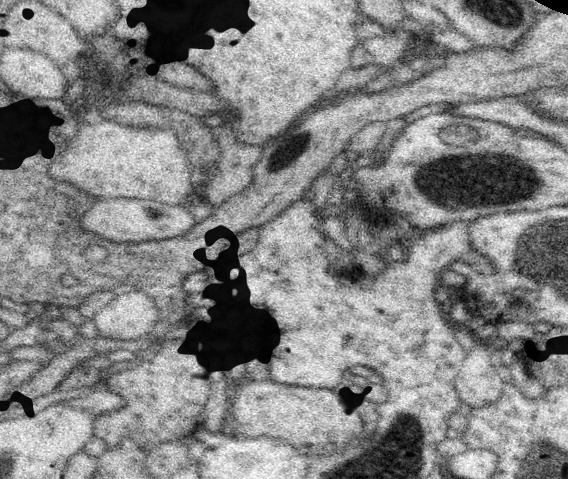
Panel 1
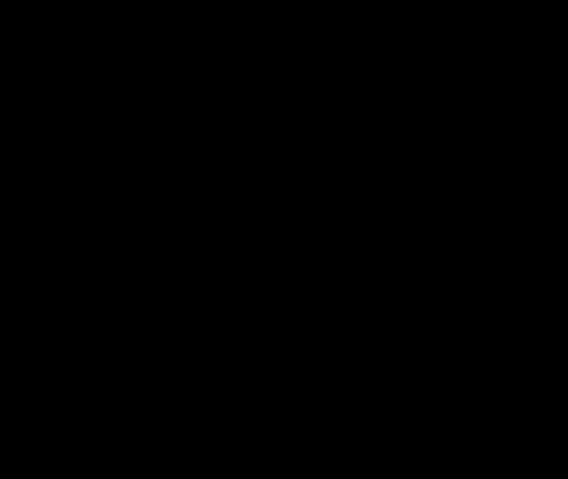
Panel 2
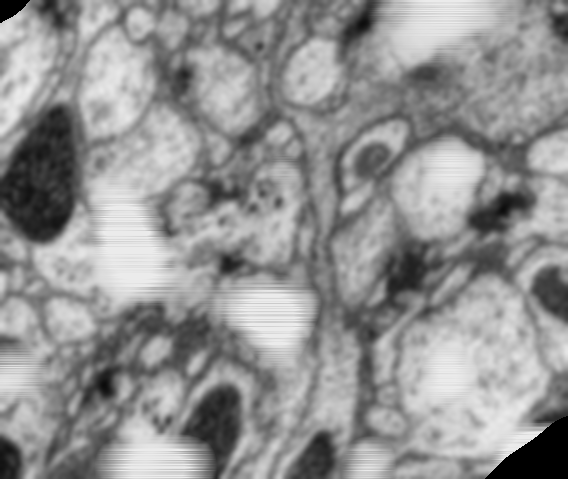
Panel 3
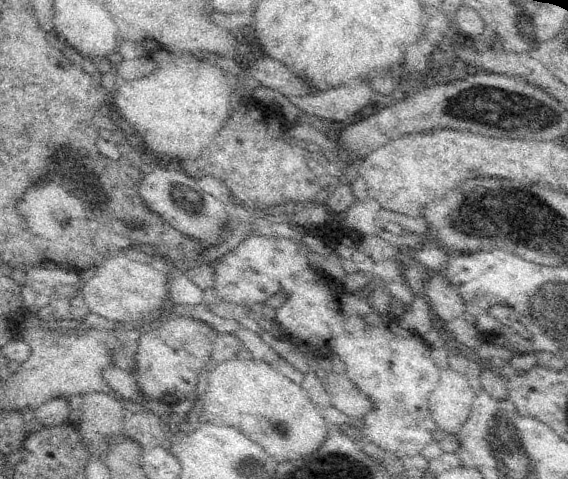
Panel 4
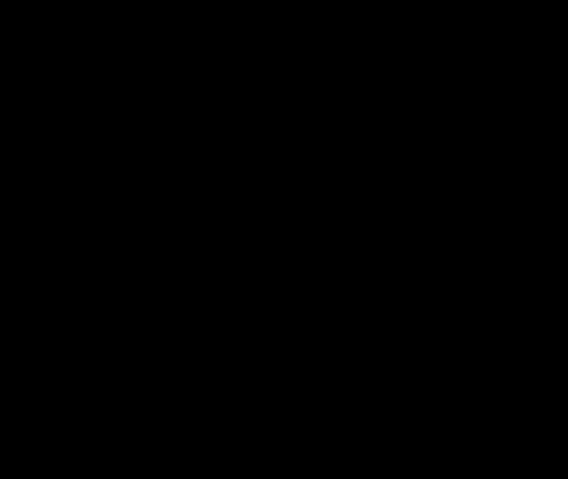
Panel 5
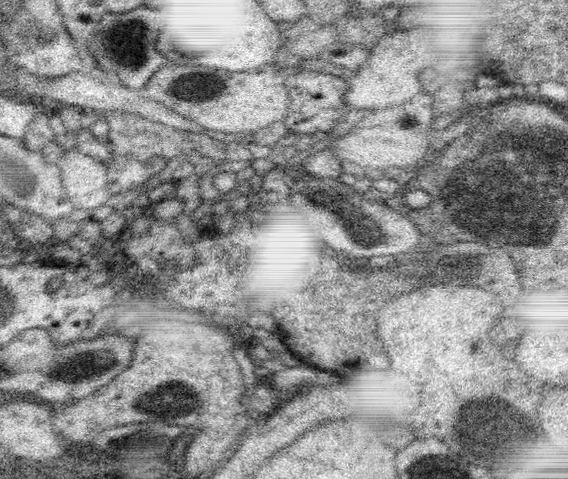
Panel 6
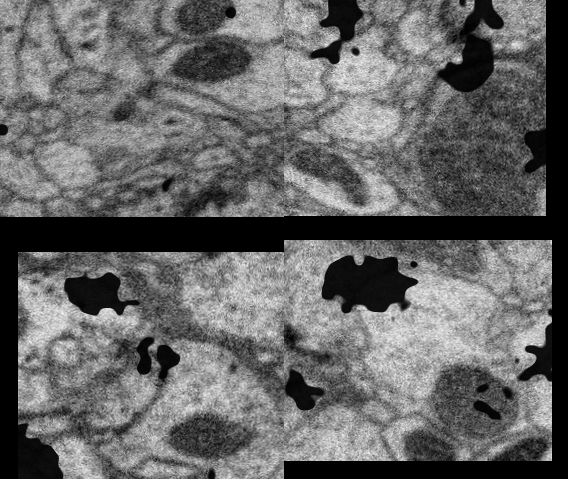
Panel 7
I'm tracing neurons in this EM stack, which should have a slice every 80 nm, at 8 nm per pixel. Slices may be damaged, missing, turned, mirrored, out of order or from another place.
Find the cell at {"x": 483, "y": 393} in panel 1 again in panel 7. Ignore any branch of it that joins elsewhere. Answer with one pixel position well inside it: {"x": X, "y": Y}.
{"x": 69, "y": 165}

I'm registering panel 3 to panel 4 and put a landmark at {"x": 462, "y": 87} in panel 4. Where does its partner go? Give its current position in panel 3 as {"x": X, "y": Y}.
{"x": 341, "y": 452}

